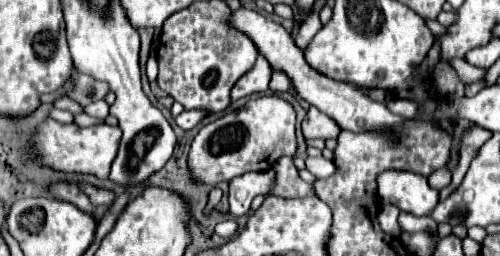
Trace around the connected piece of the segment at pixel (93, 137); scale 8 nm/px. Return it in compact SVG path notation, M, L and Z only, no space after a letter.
M49 118L49 120L45 120L45 124L41 124L37 128L35 144L37 144L37 152L39 152L41 160L55 170L95 174L97 178L107 178L109 168L117 156L119 140L121 140L119 128L109 126L105 122L97 124L97 126L81 128L77 124L61 124L61 122Z

